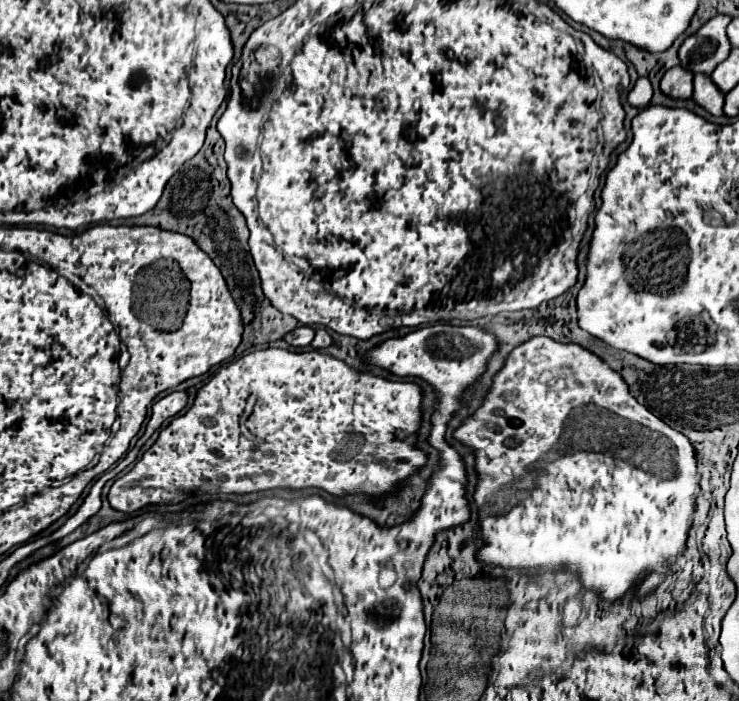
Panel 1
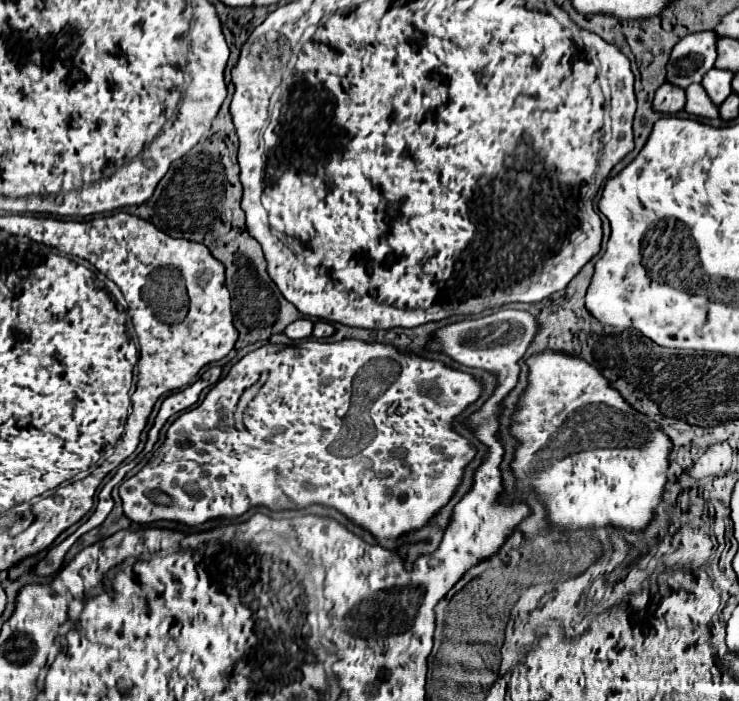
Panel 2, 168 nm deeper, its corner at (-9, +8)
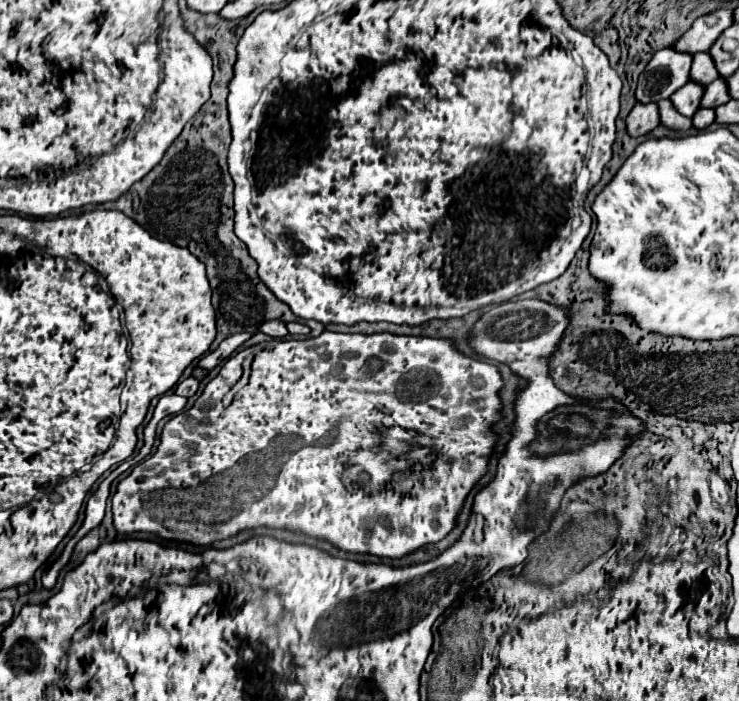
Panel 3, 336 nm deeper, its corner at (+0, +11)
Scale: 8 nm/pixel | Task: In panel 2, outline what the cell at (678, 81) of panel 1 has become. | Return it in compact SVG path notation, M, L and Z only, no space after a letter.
M665 81L655 93L653 109L663 111L663 113L675 113L675 111L681 111L685 107L685 101L687 101L685 89L669 87L669 83Z

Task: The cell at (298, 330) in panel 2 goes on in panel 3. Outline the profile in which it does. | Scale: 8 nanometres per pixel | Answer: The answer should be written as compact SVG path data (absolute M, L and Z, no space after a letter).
M268 320L266 324L262 324L260 332L272 336L272 338L284 338L288 336L288 330L286 330L286 324L282 320Z

